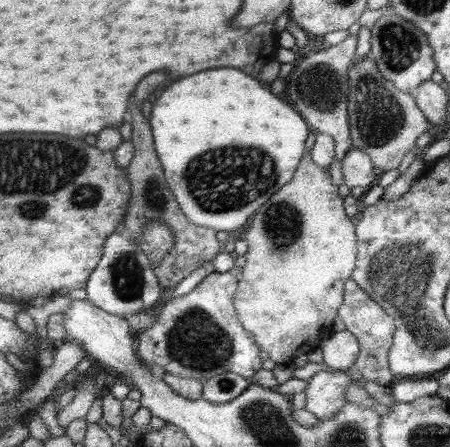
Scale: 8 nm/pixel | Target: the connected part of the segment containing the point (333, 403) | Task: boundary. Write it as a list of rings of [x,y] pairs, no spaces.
[[[319,371],[307,380],[305,388],[305,409],[316,415],[319,420],[333,416],[347,399],[345,390],[351,381],[364,385],[365,379],[353,379],[346,371]]]

